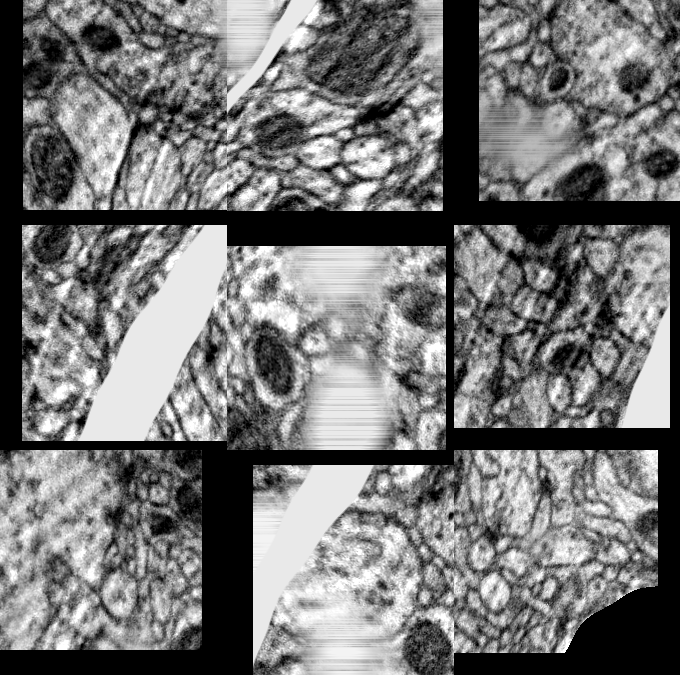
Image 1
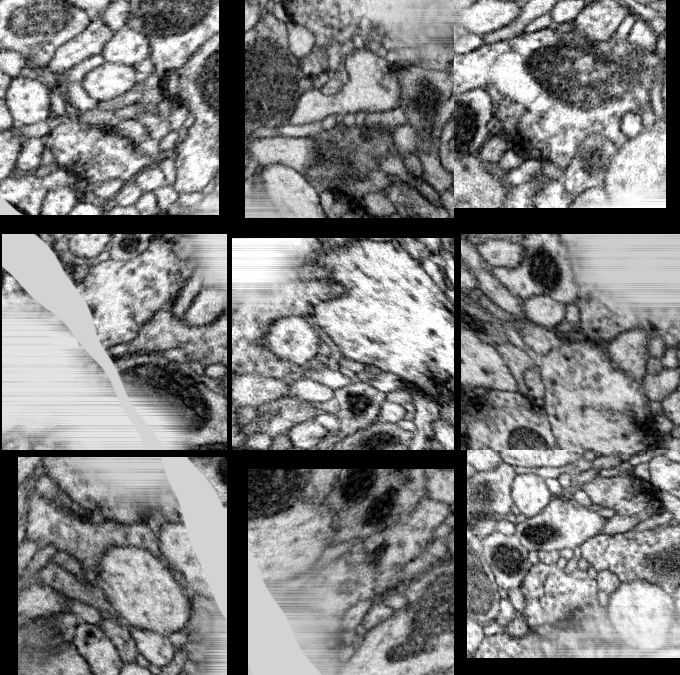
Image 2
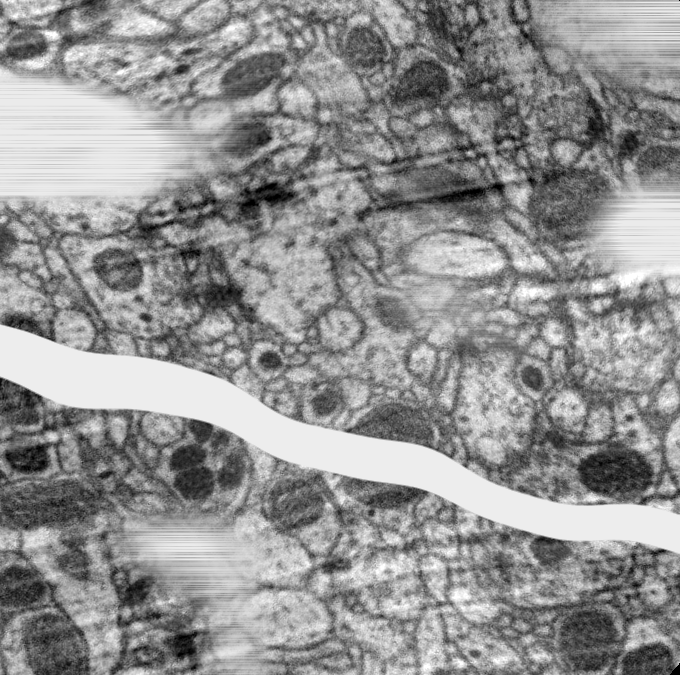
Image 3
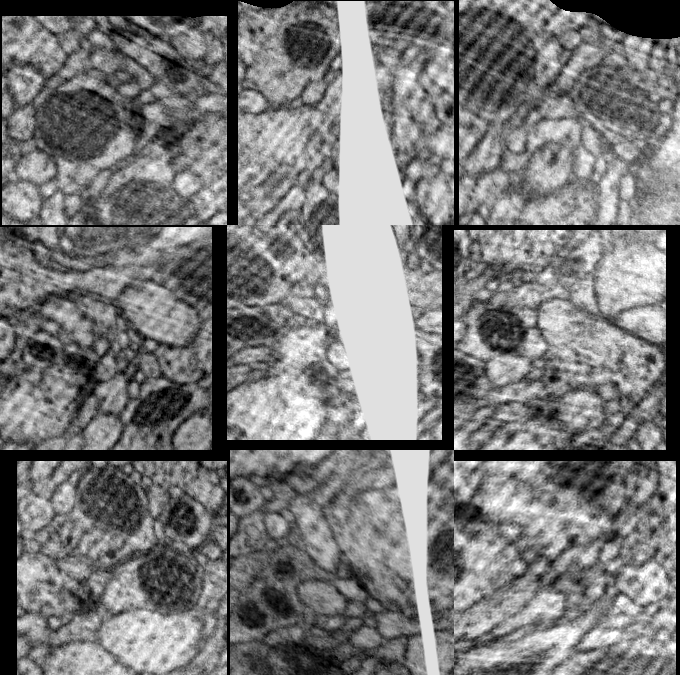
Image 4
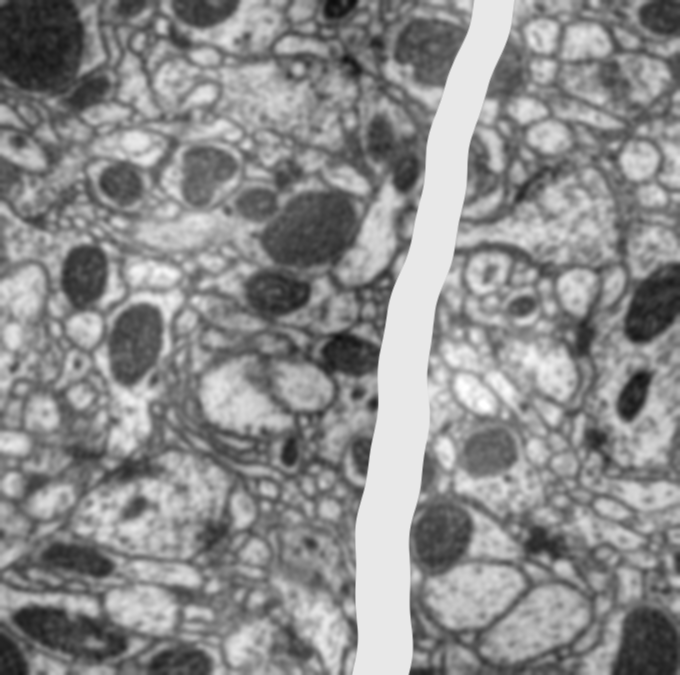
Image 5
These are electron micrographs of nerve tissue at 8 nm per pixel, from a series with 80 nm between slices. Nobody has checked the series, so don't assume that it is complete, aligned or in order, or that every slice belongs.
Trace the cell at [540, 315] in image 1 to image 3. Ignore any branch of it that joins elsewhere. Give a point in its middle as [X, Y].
[208, 16]

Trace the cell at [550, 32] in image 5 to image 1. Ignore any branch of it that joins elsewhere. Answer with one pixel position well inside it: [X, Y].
[233, 177]

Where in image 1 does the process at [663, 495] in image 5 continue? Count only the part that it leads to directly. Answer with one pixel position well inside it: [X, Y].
[496, 592]

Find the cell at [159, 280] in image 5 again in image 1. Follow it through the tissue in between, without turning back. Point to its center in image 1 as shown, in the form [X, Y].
[559, 389]

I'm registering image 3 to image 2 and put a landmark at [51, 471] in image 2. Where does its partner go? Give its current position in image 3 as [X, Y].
[402, 612]

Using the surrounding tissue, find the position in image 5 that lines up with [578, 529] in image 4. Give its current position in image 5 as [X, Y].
[26, 510]

